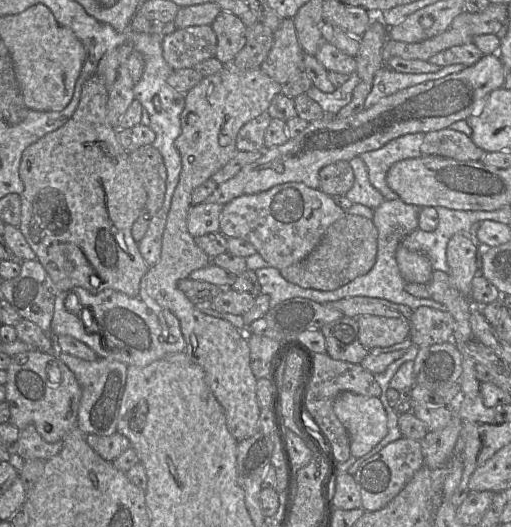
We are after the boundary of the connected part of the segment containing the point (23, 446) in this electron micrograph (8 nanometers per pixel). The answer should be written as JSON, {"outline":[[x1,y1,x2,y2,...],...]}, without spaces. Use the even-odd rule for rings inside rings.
{"outline":[[27,426,20,432,17,454,25,461,41,459,46,461,57,455,63,447,63,442,46,442,34,426]]}

